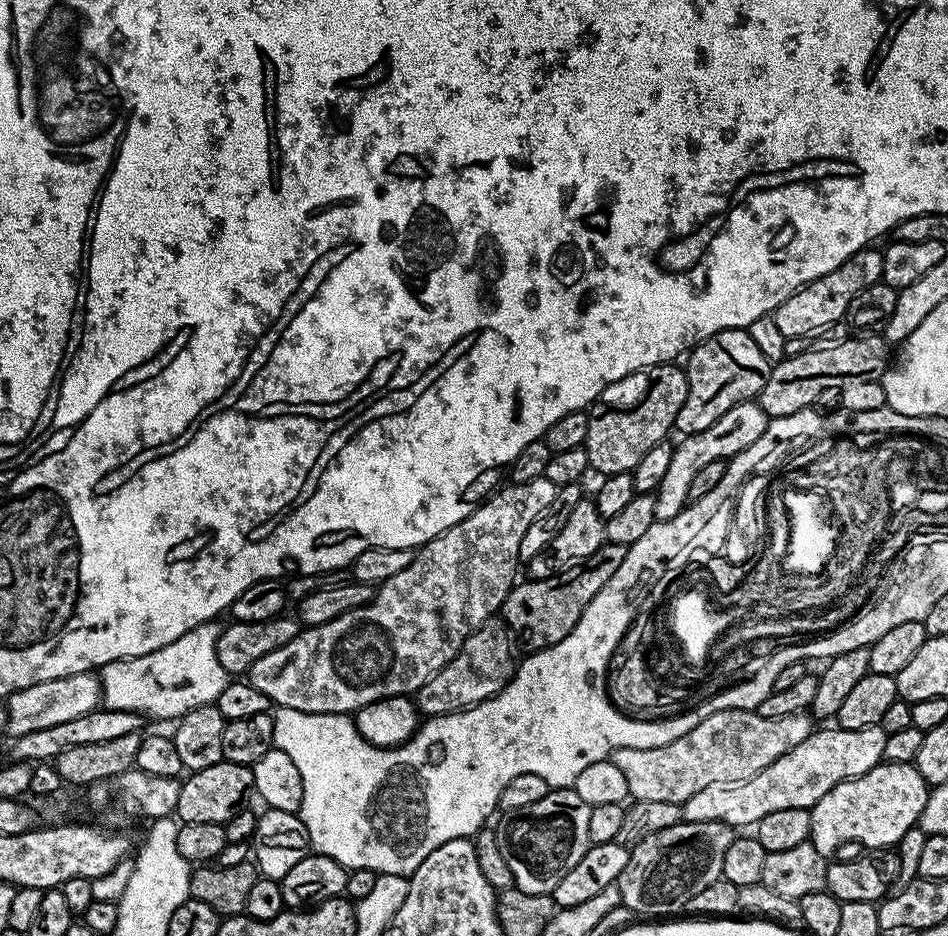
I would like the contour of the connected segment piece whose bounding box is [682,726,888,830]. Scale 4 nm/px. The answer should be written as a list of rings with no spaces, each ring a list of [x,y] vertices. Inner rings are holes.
[[[828,726],[825,732],[813,731],[806,742],[794,746],[790,754],[782,754],[778,762],[770,762],[766,770],[742,782],[713,782],[706,790],[698,790],[682,805],[684,820],[690,822],[726,822],[733,830],[751,829],[766,814],[774,810],[811,809],[834,786],[843,780],[866,774],[884,760],[884,747],[888,733],[883,728],[846,730]]]

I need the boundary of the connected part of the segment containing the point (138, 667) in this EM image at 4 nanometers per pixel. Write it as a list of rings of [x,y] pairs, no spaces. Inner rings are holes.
[[[216,622],[194,626],[182,638],[154,650],[151,654],[115,660],[99,669],[100,694],[103,707],[110,710],[139,712],[141,717],[157,716],[160,720],[175,721],[190,710],[211,704],[220,696],[226,674],[218,662],[216,643],[221,625]]]

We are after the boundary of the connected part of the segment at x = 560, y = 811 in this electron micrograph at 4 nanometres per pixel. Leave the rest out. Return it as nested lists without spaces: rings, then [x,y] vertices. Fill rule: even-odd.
[[[557,788],[534,806],[504,812],[496,828],[496,841],[510,865],[513,885],[526,894],[551,894],[589,850],[591,809],[572,788]]]

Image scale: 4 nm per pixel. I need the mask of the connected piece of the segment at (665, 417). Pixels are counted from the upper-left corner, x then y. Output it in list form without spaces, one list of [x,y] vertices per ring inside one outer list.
[[[675,363],[658,364],[647,373],[649,388],[641,404],[633,408],[612,408],[609,412],[591,413],[590,430],[586,430],[583,448],[593,473],[600,472],[601,477],[606,477],[619,472],[632,472],[653,446],[669,439],[676,427],[678,410],[682,410],[682,402],[686,402],[688,393],[687,371],[676,367],[680,366]]]

